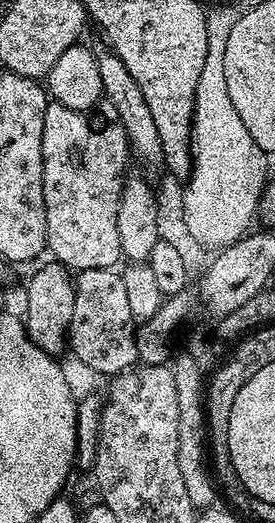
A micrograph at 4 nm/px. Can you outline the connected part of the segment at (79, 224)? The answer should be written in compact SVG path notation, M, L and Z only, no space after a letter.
M105 101L100 104L99 112L101 116L97 120L92 119L89 111L76 111L67 109L67 105L46 102L45 112L43 113L43 205L45 206L45 241L48 250L53 250L52 258L61 266L69 268L70 272L76 273L86 271L87 269L103 269L104 267L113 269L118 266L117 259L122 258L121 246L119 245L119 225L117 224L117 214L119 213L119 197L121 196L121 185L126 178L125 162L131 159L129 149L129 140L125 137L123 125L116 119L117 111L109 102Z

